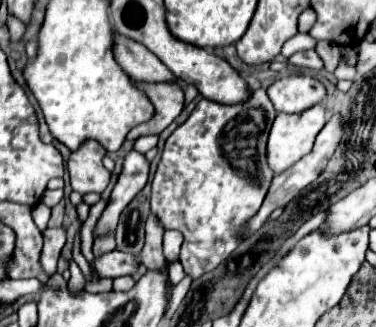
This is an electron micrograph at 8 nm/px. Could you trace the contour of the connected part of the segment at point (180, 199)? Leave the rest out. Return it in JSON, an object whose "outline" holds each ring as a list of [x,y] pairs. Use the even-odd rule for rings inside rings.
{"outline":[[[252,90],[250,98],[240,104],[218,104],[212,100],[200,100],[188,120],[178,126],[164,144],[162,158],[152,180],[152,214],[156,214],[164,228],[174,228],[182,232],[184,242],[180,250],[180,262],[184,272],[198,278],[214,270],[222,260],[226,260],[238,246],[236,232],[242,230],[244,222],[258,212],[266,196],[272,172],[264,164],[266,138],[270,126],[276,118],[276,110],[266,94],[266,90]]]}

